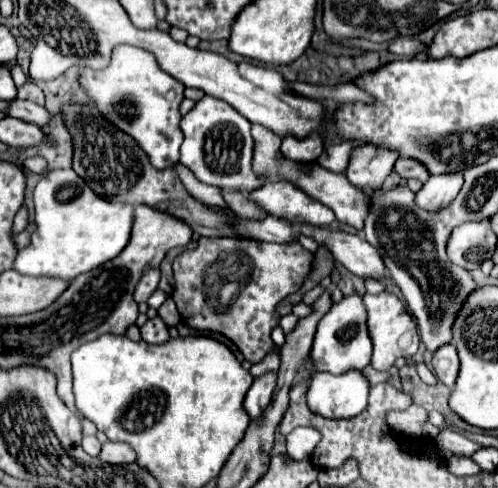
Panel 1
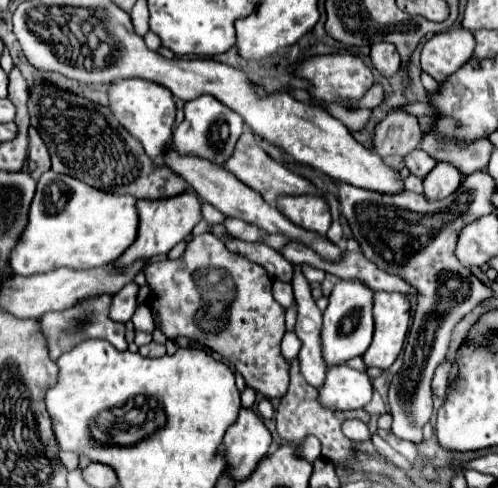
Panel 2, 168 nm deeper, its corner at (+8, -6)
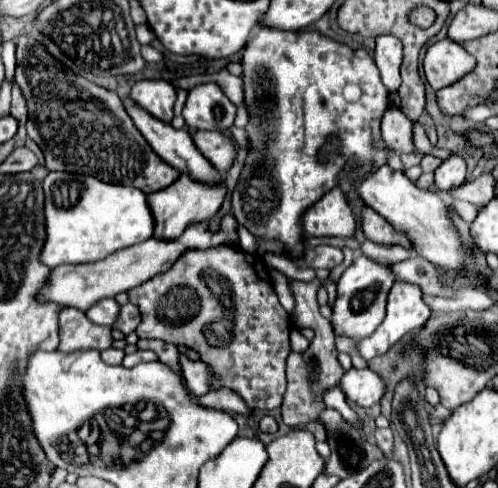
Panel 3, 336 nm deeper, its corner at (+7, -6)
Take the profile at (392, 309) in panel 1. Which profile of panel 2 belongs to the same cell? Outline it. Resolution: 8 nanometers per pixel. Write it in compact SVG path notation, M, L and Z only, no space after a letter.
M374 293L376 331L364 353L368 367L388 369L402 351L410 327L410 299L400 293Z

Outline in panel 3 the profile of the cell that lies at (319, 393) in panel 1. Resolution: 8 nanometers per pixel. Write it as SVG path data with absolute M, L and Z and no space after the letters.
M349 369L343 375L341 389L351 403L373 407L385 395L385 381L371 369Z

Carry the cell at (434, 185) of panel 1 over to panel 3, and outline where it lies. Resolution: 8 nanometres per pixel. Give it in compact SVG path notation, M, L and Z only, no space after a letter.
M451 155L455 159L447 159L441 163L441 167L435 171L435 185L441 191L449 191L455 189L459 185L463 185L465 175L467 175L467 163L463 157L459 155Z

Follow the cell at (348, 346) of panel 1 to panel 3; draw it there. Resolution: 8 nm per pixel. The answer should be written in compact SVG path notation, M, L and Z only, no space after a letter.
M359 255L337 281L337 301L333 307L335 331L355 341L363 339L365 335L371 335L385 319L387 293L393 287L393 283L395 283L395 273L391 271L391 265L383 265L365 255Z

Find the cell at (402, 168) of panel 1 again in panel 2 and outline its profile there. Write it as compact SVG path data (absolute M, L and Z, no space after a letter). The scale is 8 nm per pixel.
M414 149L414 151L410 151L406 157L404 157L404 165L410 169L410 173L412 175L416 175L416 177L426 177L432 169L434 169L434 165L436 165L436 159L432 159L426 151L422 151L422 149Z

